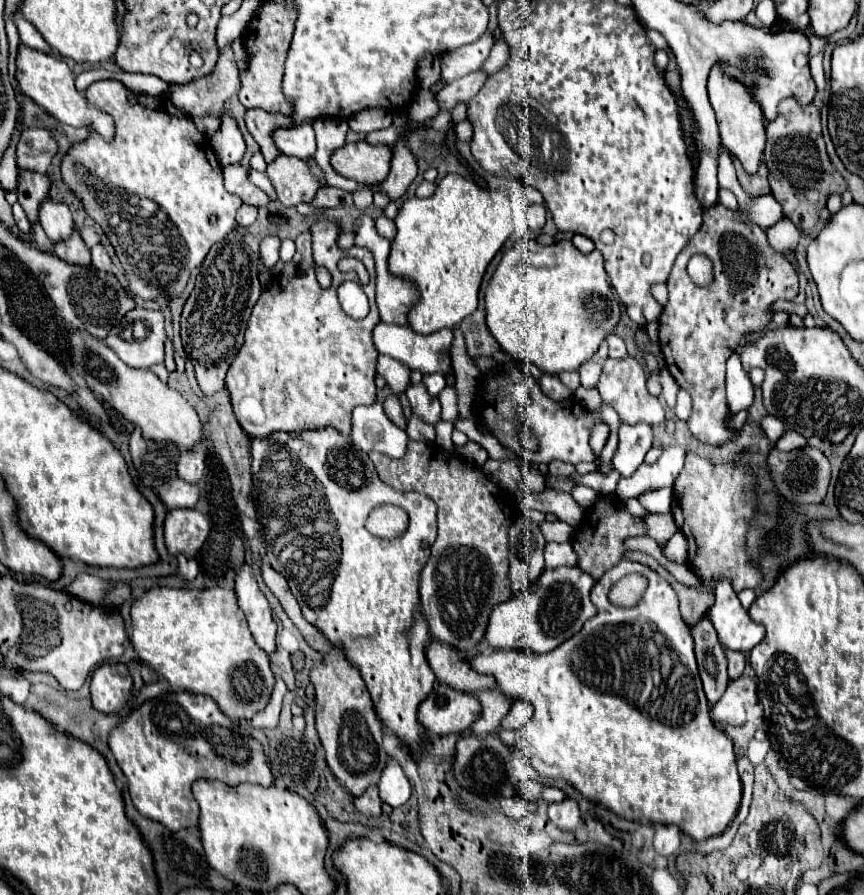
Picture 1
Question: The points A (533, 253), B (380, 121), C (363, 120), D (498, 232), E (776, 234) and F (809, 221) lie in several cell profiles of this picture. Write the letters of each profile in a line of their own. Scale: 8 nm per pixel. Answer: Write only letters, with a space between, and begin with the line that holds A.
A
B C
D
E
F

